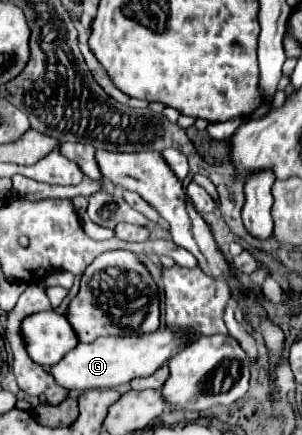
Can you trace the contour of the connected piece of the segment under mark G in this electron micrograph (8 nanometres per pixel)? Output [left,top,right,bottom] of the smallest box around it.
[46,326,184,390]

